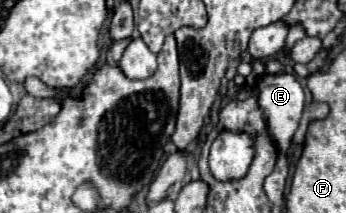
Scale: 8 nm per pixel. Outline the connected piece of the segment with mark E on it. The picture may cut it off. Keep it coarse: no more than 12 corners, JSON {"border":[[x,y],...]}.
{"border":[[264,74],[258,90],[268,132],[286,152],[306,94],[294,74]]}

